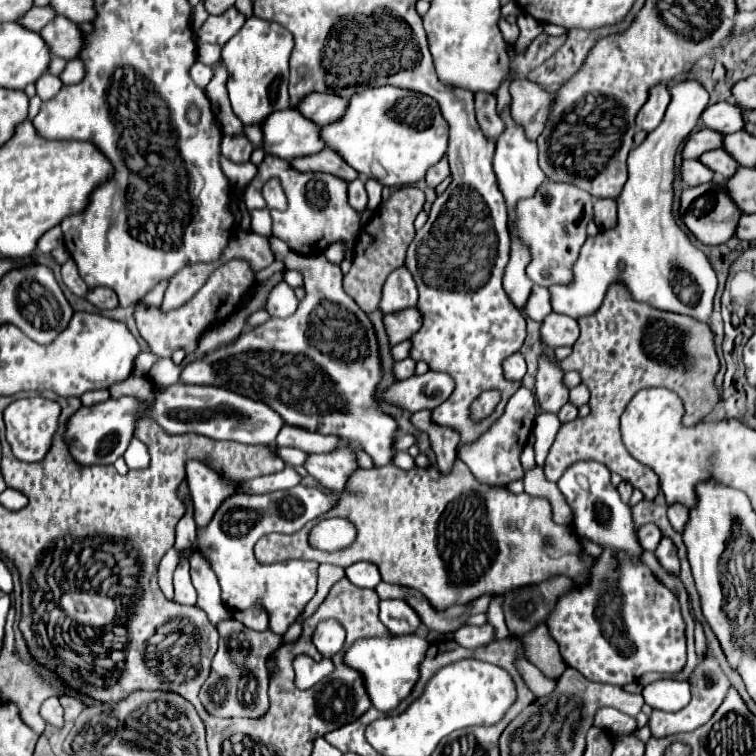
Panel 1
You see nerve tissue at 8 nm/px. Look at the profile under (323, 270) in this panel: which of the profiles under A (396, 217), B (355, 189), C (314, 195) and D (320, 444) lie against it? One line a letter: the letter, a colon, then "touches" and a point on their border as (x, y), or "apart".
A: touches (352, 297)
B: apart
C: touches (294, 250)
D: touches (298, 426)

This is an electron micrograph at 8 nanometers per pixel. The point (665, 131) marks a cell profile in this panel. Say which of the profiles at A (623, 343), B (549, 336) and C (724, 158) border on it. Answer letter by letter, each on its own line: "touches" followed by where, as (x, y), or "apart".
A: touches (641, 302)
B: touches (565, 314)
C: apart

